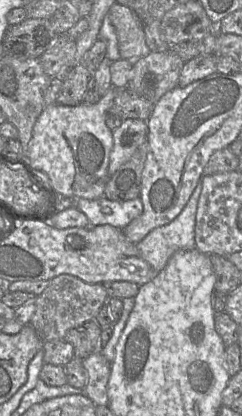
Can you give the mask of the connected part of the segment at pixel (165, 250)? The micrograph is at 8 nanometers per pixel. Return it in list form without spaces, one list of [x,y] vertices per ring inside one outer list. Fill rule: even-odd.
[[[201,176],[187,205],[173,221],[155,228],[136,244],[155,272],[163,270],[177,251],[195,248],[196,214],[204,178]]]

